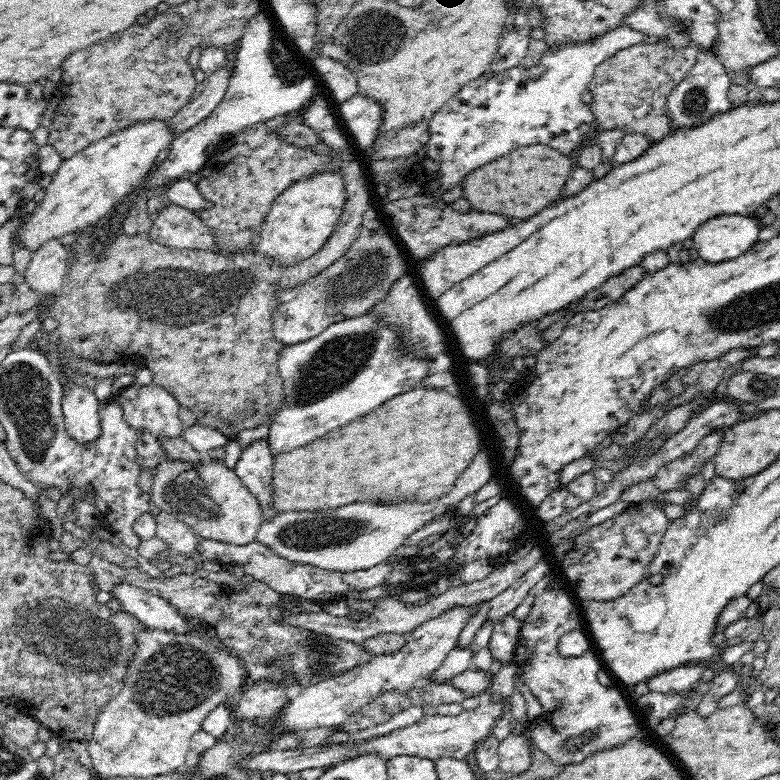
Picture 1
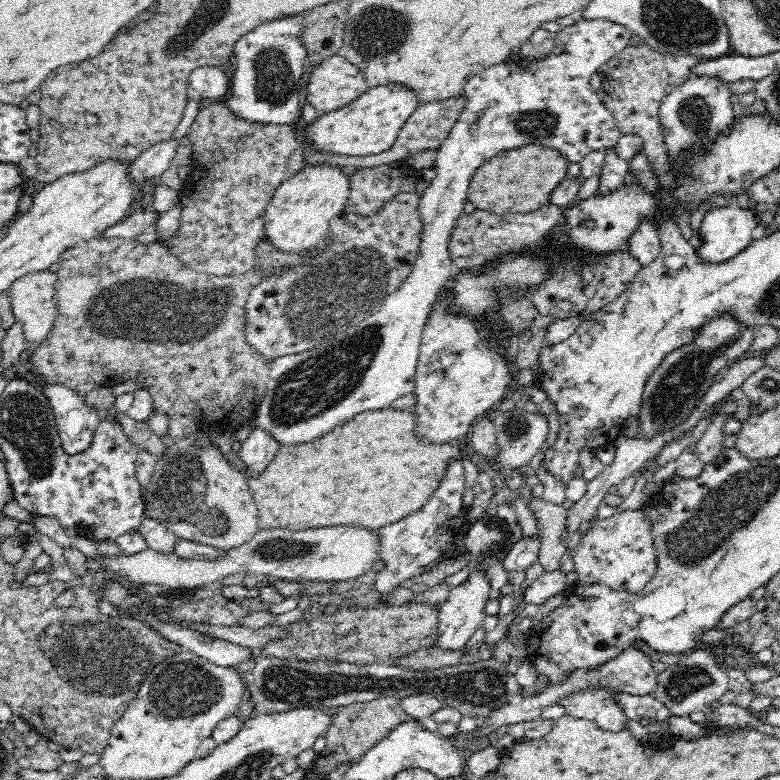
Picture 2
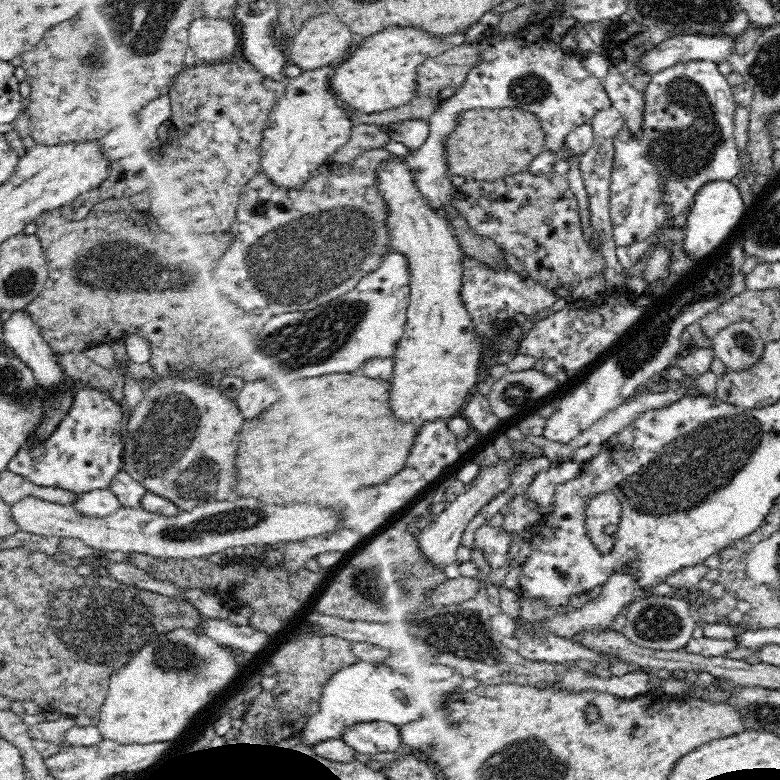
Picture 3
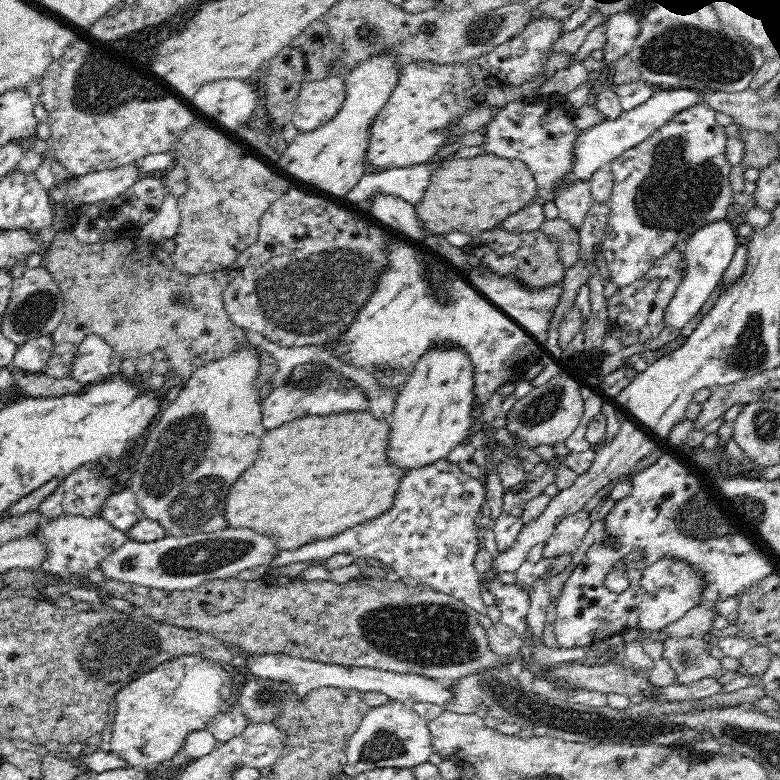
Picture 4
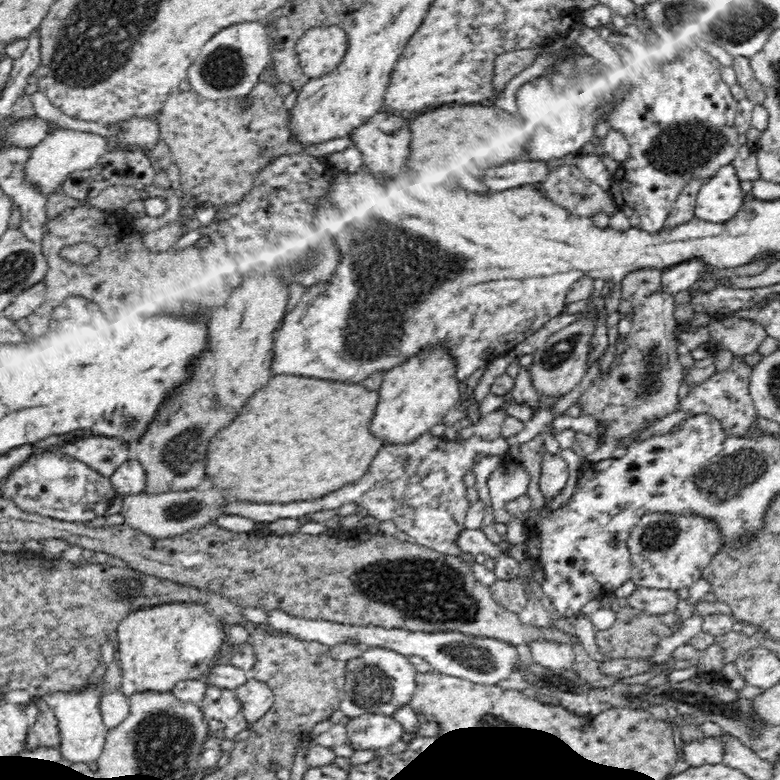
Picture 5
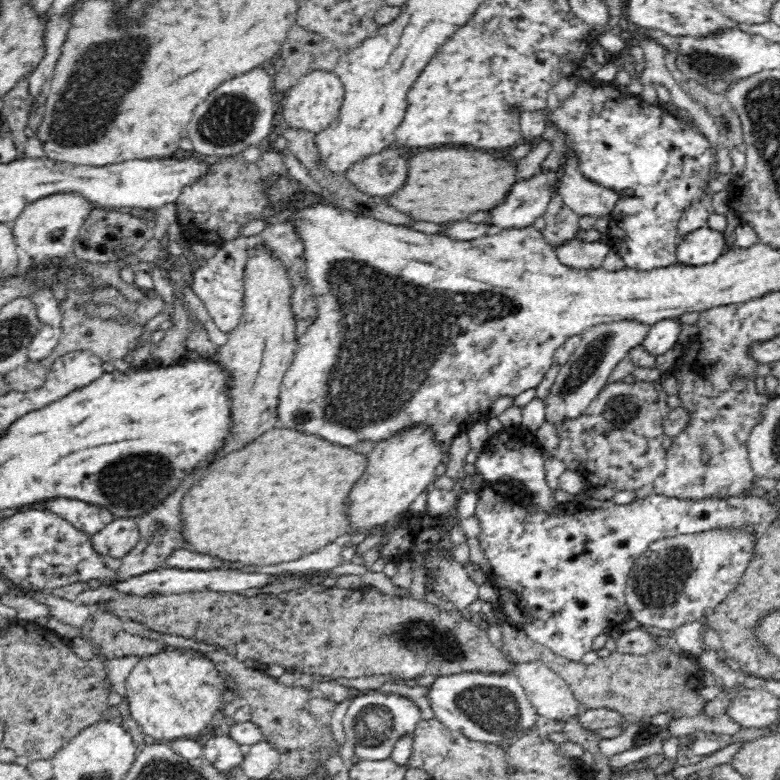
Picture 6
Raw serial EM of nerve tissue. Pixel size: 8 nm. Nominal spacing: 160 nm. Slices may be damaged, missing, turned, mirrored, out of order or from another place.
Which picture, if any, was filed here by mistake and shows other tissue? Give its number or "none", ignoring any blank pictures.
none

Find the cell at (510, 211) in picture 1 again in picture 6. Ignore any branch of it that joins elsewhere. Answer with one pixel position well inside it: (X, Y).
(445, 185)

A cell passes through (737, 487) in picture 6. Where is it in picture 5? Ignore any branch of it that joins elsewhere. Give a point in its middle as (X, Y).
(726, 395)

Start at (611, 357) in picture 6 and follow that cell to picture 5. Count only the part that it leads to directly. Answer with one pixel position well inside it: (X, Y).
(559, 367)

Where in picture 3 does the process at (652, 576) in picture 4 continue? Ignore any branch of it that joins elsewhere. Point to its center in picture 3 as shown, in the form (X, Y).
(621, 589)

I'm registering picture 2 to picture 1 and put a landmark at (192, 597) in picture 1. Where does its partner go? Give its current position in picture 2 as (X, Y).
(194, 608)

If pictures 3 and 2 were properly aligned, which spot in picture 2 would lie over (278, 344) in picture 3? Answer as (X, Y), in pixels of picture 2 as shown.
(291, 389)

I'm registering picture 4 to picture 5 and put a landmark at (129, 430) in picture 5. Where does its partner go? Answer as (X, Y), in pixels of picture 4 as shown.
(131, 483)

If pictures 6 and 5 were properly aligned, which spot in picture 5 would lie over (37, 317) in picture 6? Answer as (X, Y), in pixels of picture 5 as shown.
(30, 264)

